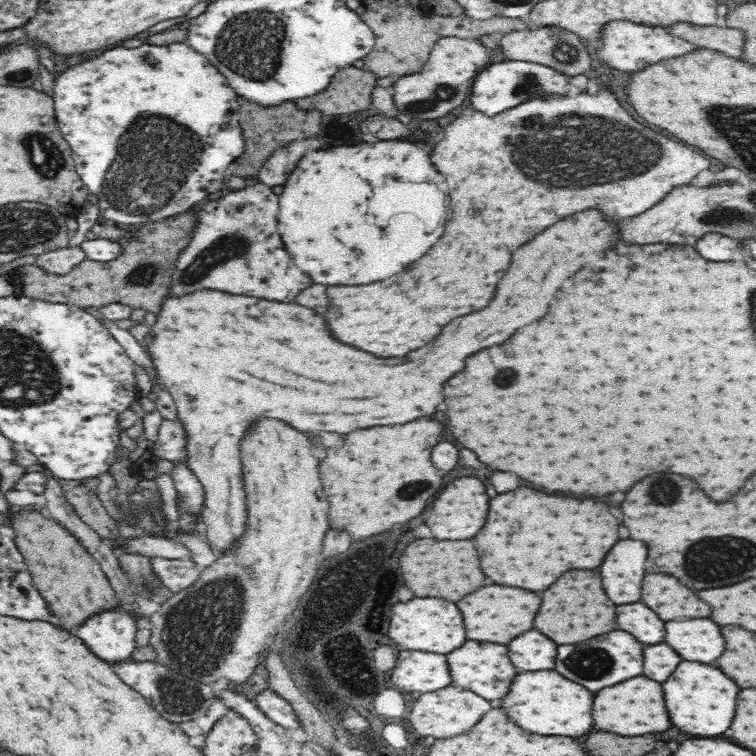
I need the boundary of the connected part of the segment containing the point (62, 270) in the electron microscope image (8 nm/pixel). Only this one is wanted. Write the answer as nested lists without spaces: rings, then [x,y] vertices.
[[[67,246],[36,256],[36,266],[43,267],[51,274],[68,274],[74,266],[89,261],[87,251],[80,246]]]

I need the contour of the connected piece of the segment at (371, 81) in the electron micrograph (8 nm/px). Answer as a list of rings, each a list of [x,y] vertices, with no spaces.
[[[346,67],[340,72],[335,74],[333,81],[330,82],[330,86],[324,92],[315,94],[314,97],[310,97],[310,100],[302,102],[298,99],[298,108],[302,110],[312,110],[312,108],[320,111],[324,115],[338,116],[338,114],[352,114],[352,112],[362,112],[362,110],[368,110],[373,106],[372,94],[376,88],[376,82],[378,77],[370,71],[360,69],[357,67]]]

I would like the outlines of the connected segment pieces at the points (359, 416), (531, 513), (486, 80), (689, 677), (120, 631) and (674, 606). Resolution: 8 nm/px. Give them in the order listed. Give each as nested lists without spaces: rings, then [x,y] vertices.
[[[584,212],[556,222],[556,226],[550,226],[542,234],[536,234],[532,242],[524,244],[512,256],[512,262],[504,278],[500,280],[494,300],[484,310],[456,318],[456,322],[450,322],[436,340],[420,350],[408,352],[402,358],[380,358],[338,340],[332,334],[326,318],[316,310],[304,306],[244,298],[242,295],[216,294],[210,290],[198,290],[198,294],[188,294],[182,298],[166,297],[157,312],[156,322],[145,336],[144,346],[147,346],[152,356],[162,384],[176,403],[178,416],[187,425],[188,465],[196,471],[206,489],[206,529],[201,535],[215,554],[223,553],[232,546],[244,530],[247,512],[239,452],[244,438],[251,436],[250,430],[256,428],[260,420],[280,420],[290,428],[296,428],[298,432],[310,434],[348,434],[358,428],[406,424],[434,414],[436,406],[444,400],[442,386],[454,374],[464,370],[464,360],[474,352],[502,344],[516,332],[516,328],[542,318],[548,312],[562,282],[576,270],[580,270],[580,262],[582,266],[586,262],[594,262],[604,248],[610,248],[614,240],[612,230],[612,224],[602,222],[598,212]]]
[[[516,488],[508,494],[498,494],[490,500],[488,520],[480,534],[474,536],[482,572],[494,580],[494,584],[516,586],[526,590],[546,590],[566,570],[596,568],[602,564],[608,550],[620,540],[618,522],[610,514],[610,506],[594,500],[576,500],[566,496],[550,496],[530,488]]]
[[[498,57],[496,62],[498,64],[488,66],[484,72],[476,76],[474,92],[471,93],[474,94],[474,106],[488,116],[502,113],[521,102],[528,102],[528,99],[542,93],[568,94],[570,83],[567,77],[553,68],[534,62],[505,60],[502,57]]]
[[[680,662],[672,676],[662,682],[662,690],[668,716],[680,732],[692,736],[718,736],[728,730],[734,718],[738,686],[714,666],[704,666],[698,662]]]
[[[119,607],[116,612],[104,612],[88,618],[78,628],[76,635],[94,656],[114,665],[130,658],[137,647],[137,631],[135,618]]]
[[[646,574],[642,586],[642,598],[648,608],[652,608],[664,622],[672,618],[708,618],[710,606],[696,598],[692,590],[680,586],[674,576],[666,574]]]

